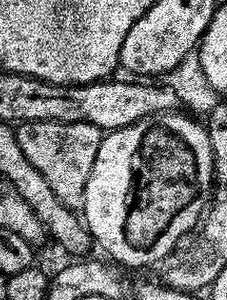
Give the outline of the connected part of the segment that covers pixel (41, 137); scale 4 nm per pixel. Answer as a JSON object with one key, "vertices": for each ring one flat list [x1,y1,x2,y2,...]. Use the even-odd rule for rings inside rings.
{"vertices":[[26,122,16,128,16,137,22,154,30,158,30,166,50,182,50,190,62,198,67,208,83,209,86,182,90,170,94,170,94,158,98,158,102,139,100,128,86,122]]}

